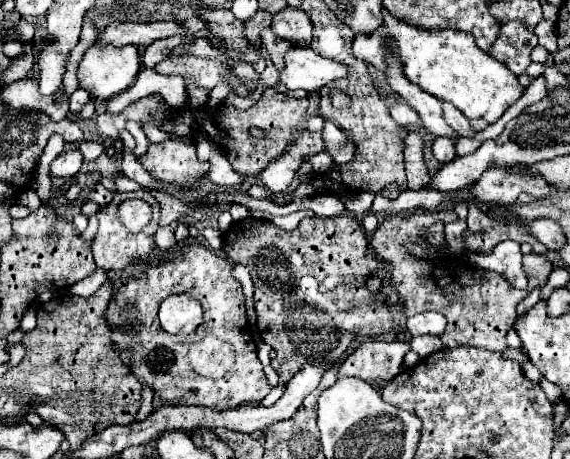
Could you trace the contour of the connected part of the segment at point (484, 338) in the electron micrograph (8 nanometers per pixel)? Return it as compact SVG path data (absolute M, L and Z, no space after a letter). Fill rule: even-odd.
M439 211L439 213L419 213L411 217L387 217L377 231L373 233L373 249L377 255L391 265L391 287L397 293L399 301L405 307L405 315L411 317L415 311L439 311L447 317L447 329L441 335L445 347L475 345L487 351L503 351L507 347L507 331L517 319L517 305L531 293L533 287L545 285L551 263L537 253L523 255L523 269L529 279L527 289L519 291L511 287L499 273L481 269L481 267L461 267L446 264L439 257L439 249L429 245L421 237L423 229L429 229L433 223L441 221L443 225L457 221L457 213Z

